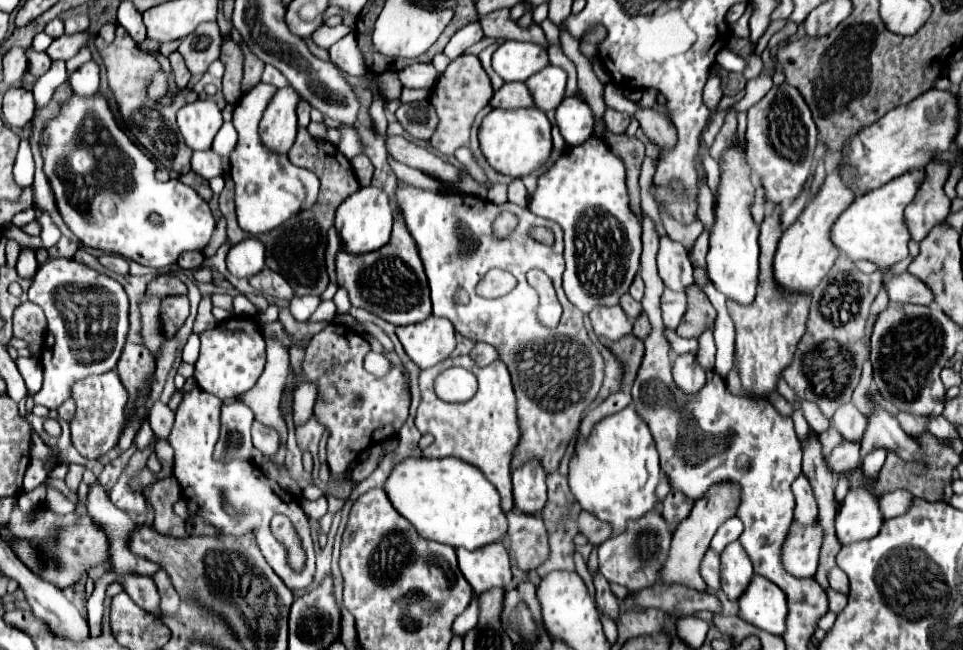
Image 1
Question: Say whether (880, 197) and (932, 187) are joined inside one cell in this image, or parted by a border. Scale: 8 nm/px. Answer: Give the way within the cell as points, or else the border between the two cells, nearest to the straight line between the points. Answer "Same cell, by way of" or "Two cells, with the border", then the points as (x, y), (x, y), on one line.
Two cells, with the border (910, 241), (909, 231), (905, 224), (904, 211), (917, 195), (925, 179), (926, 173), (924, 170)

